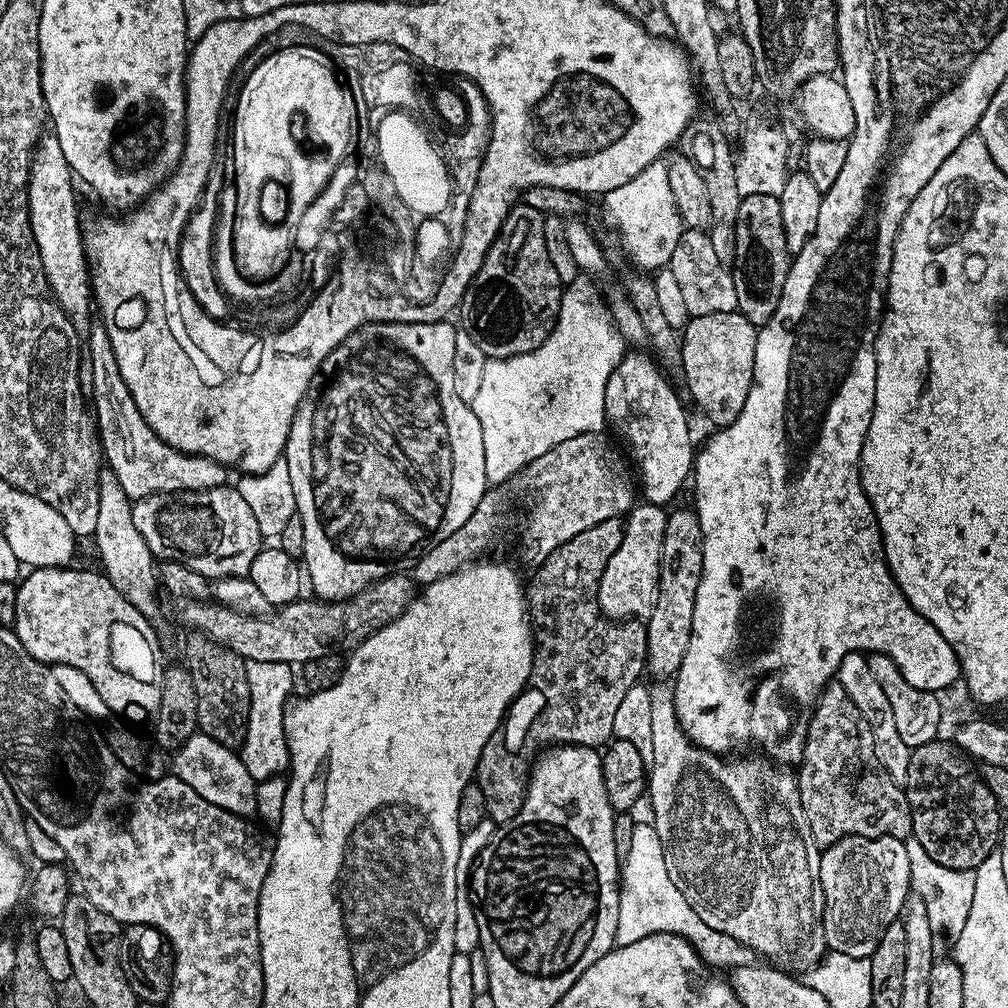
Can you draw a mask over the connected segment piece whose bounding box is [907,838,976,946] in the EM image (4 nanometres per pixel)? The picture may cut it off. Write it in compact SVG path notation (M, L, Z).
M915 838L907 841L910 854L910 874L915 895L926 902L926 914L930 917L930 934L933 944L951 945L962 934L966 927L966 917L970 915L970 902L974 902L975 871L954 870L950 866L942 866L922 850L922 842Z

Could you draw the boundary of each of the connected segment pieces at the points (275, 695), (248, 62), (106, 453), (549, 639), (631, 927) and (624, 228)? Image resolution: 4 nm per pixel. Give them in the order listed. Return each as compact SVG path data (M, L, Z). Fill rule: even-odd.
M253 660L247 661L247 666L246 678L250 682L250 714L248 715L244 742L240 745L238 753L247 770L249 770L250 776L257 782L261 782L275 776L283 777L290 768L288 739L284 729L284 711L290 704L288 695L292 692L292 672L294 672L294 668L293 665L283 664L282 662L254 662Z
M301 23L280 26L278 30L274 30L273 34L268 34L266 38L258 42L258 45L254 46L254 50L238 64L234 74L231 76L230 82L227 84L227 90L224 91L222 109L220 109L218 116L218 127L215 130L214 161L210 164L209 173L207 175L209 186L206 189L208 192L208 246L213 250L215 249L216 222L219 219L219 199L221 191L224 188L225 178L228 175L228 151L231 147L232 125L235 123L237 102L239 102L241 96L243 96L244 84L250 74L253 73L254 69L256 69L262 61L265 61L270 53L276 52L278 49L291 48L294 41L297 44L305 44L308 47L321 50L325 49L328 44L316 31L310 30L308 26L303 26Z
M103 326L93 327L87 333L86 358L87 361L89 358L92 369L90 402L94 407L102 454L107 467L118 478L122 490L126 490L129 500L135 502L159 492L214 490L229 483L229 469L217 460L174 450L174 446L162 442L162 438L158 438L158 434L150 430L146 418L138 414L138 406L134 406L134 398L130 390L126 390L126 382L122 382L110 338Z
M619 519L598 522L598 526L590 526L590 530L582 530L582 534L574 534L570 542L558 546L549 556L543 557L539 561L540 569L532 576L532 581L526 584L526 607L528 618L532 621L532 631L534 633L534 647L532 649L532 672L526 678L526 687L523 692L517 695L516 699L509 703L504 723L500 725L499 733L482 746L482 754L478 758L478 766L474 782L482 790L482 798L486 798L486 817L496 823L497 826L510 822L518 810L522 810L524 797L528 794L528 778L532 770L534 761L539 757L542 750L549 746L559 746L561 744L581 744L587 748L599 749L607 745L613 739L614 713L618 710L622 697L626 695L626 690L634 686L641 679L640 675L645 675L646 661L648 658L648 629L639 620L609 620L603 612L600 611L600 605L596 602L596 591L602 578L602 570L606 570L606 562L610 562L610 554L618 550L619 543L622 542L624 533L623 523Z
M651 822L634 823L634 835L630 838L630 850L622 858L620 868L620 901L618 902L618 930L615 947L630 946L650 934L678 934L694 946L694 950L704 959L705 964L715 969L731 970L750 966L754 962L754 953L738 938L730 938L722 930L714 930L694 914L690 902L670 882L666 874L666 858L662 854L662 838L658 838L656 825Z
M663 159L646 166L646 170L630 178L626 186L618 186L618 190L603 193L602 200L609 218L616 223L614 228L623 241L628 260L637 269L656 270L661 266L671 265L674 246L680 240L682 225L678 206L674 206L674 194L670 191L668 165Z

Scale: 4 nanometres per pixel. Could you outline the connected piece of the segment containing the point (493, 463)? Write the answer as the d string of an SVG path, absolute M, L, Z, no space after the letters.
M580 274L564 288L559 304L559 317L546 342L534 351L508 359L489 357L482 374L481 389L473 398L472 413L482 428L486 480L490 486L504 483L528 464L569 438L584 433L601 433L605 418L606 382L626 354L628 344L613 320L611 307L602 302L596 282Z

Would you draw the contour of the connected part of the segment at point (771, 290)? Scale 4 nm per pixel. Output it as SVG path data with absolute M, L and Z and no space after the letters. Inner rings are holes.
M753 194L741 199L738 206L738 222L736 223L736 257L730 266L734 278L734 291L738 293L736 311L741 312L750 323L757 326L770 322L774 310L778 308L778 298L782 298L782 286L786 286L786 278L792 262L793 257L786 246L786 234L782 230L780 197Z

